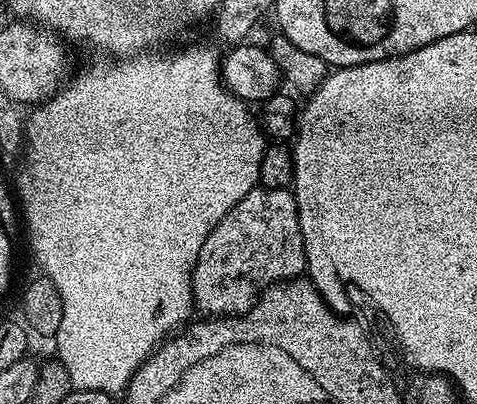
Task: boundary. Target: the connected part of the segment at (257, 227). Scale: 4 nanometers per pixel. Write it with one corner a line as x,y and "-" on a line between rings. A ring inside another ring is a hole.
261,185
254,187
233,209
226,214
224,221
208,233
192,273
190,290
194,292
193,306
203,311
206,317
237,317
246,314
254,306
260,292
271,283
295,279
302,274
297,266
305,263
304,241
300,233
300,217
296,209
293,190
281,187
268,189

